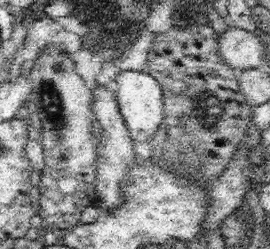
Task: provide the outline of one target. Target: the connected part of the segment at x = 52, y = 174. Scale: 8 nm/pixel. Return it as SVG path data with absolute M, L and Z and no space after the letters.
M49 46L39 52L39 57L31 68L30 93L31 102L38 108L38 116L42 123L40 133L40 142L43 145L45 165L40 174L40 199L38 200L40 208L39 214L43 223L50 224L57 228L71 228L81 223L83 209L87 206L96 204L96 182L97 182L97 148L96 141L92 132L92 105L94 102L93 92L87 88L81 76L76 72L76 63L64 56L61 48Z

